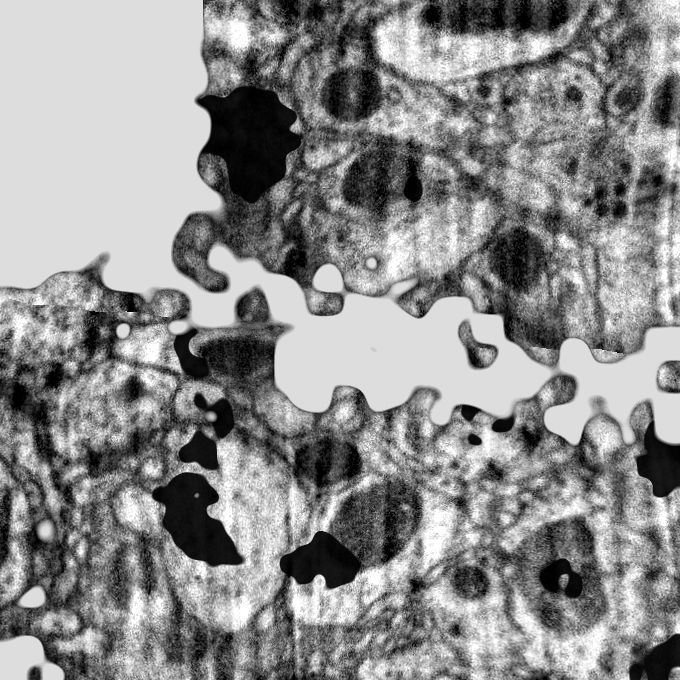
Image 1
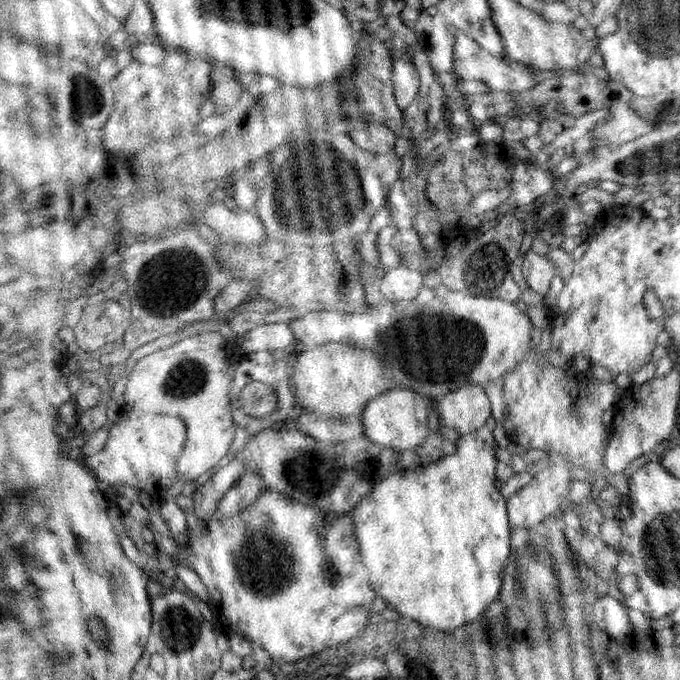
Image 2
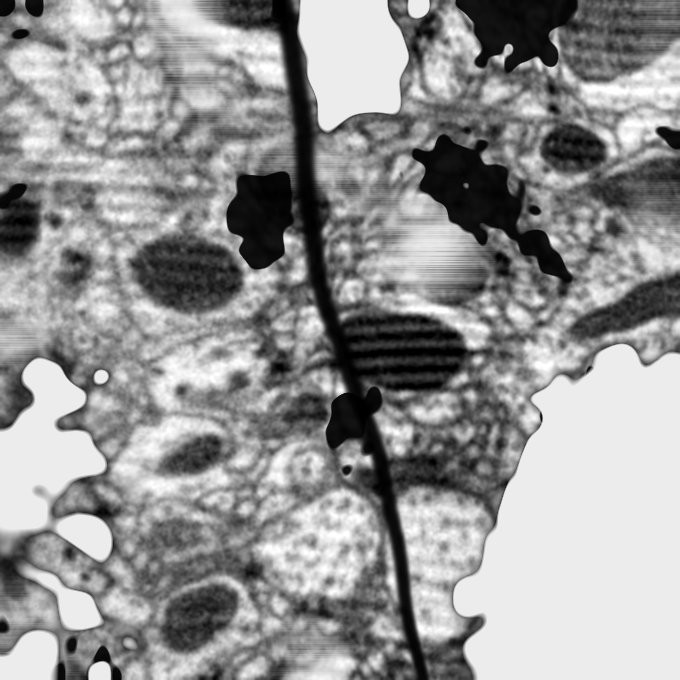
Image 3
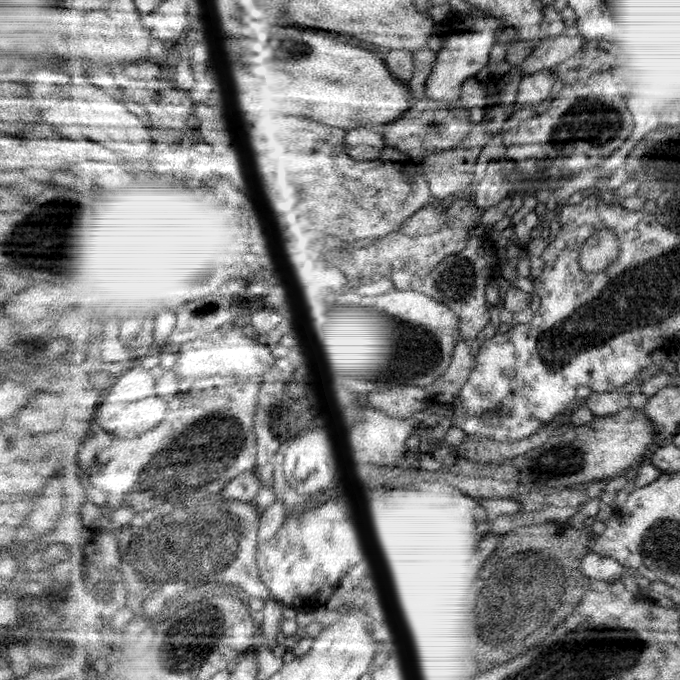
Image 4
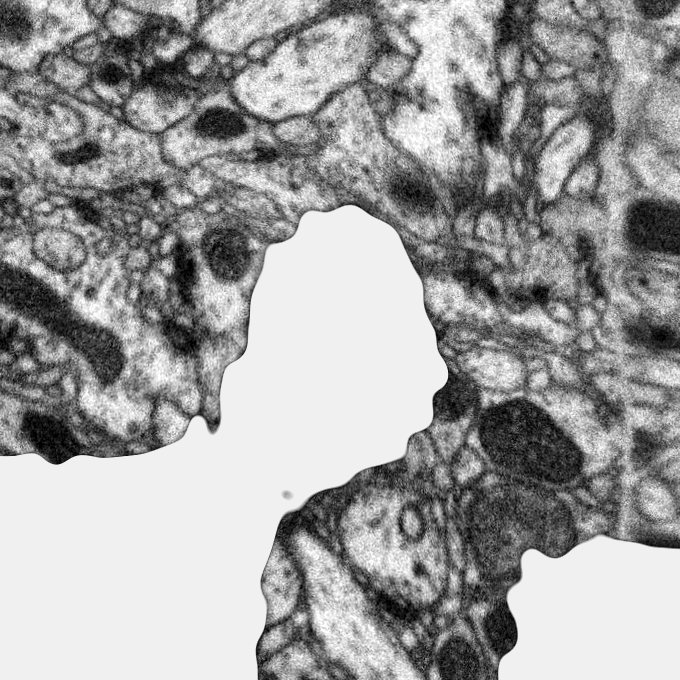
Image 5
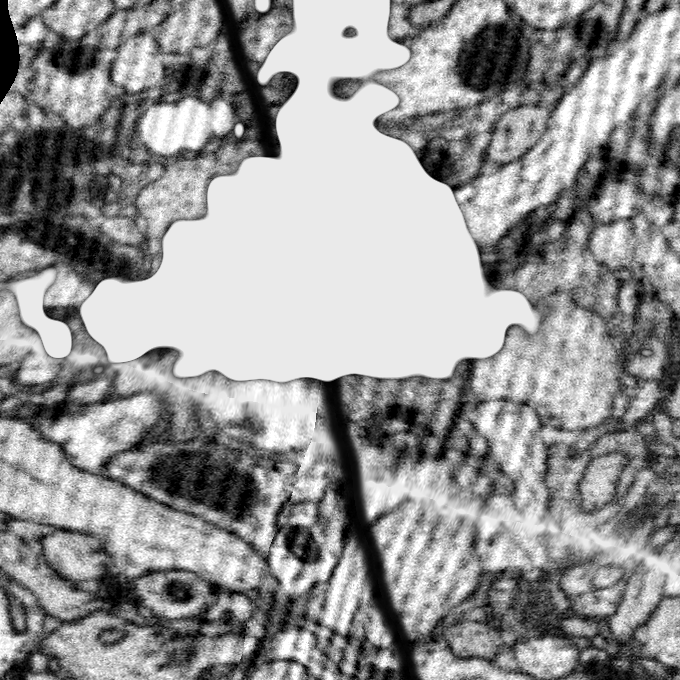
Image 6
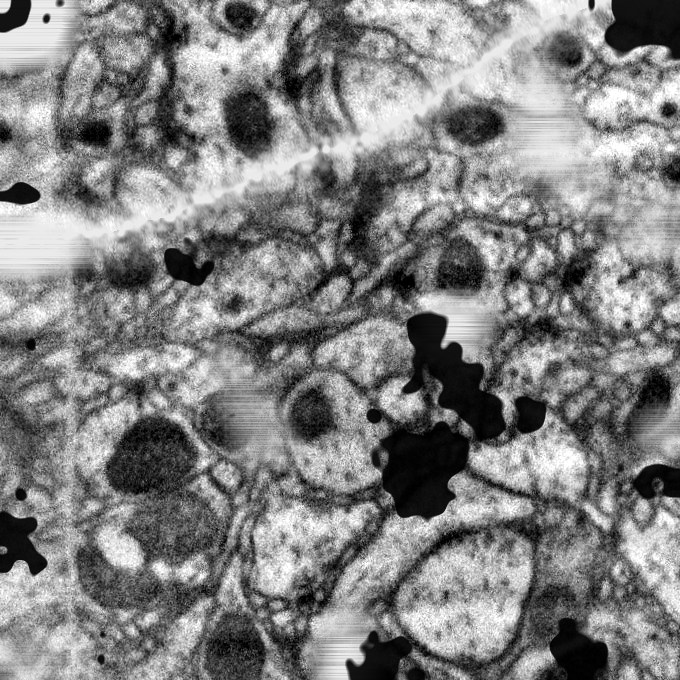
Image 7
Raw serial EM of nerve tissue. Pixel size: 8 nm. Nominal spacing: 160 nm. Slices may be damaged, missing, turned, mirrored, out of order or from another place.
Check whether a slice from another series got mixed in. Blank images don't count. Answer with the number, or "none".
6

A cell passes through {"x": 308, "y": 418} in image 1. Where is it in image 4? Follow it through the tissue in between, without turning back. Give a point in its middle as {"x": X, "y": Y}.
{"x": 380, "y": 439}

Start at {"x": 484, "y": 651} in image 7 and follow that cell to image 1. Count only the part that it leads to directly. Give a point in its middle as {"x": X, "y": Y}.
{"x": 232, "y": 527}

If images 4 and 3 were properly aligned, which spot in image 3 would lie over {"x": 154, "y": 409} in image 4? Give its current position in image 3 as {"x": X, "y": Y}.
{"x": 136, "y": 409}

